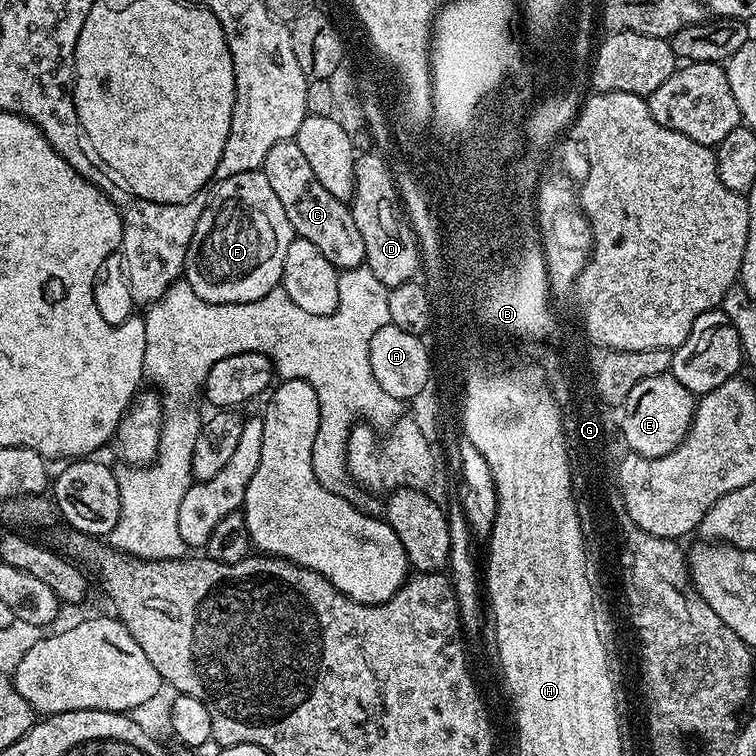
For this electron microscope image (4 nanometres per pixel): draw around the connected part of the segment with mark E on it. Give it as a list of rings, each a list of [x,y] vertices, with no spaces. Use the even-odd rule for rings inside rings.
[[[670,374],[642,378],[642,382],[626,394],[626,402],[618,416],[627,451],[651,460],[670,454],[688,437],[688,427],[692,425],[692,415],[696,413],[696,402],[697,397]]]

